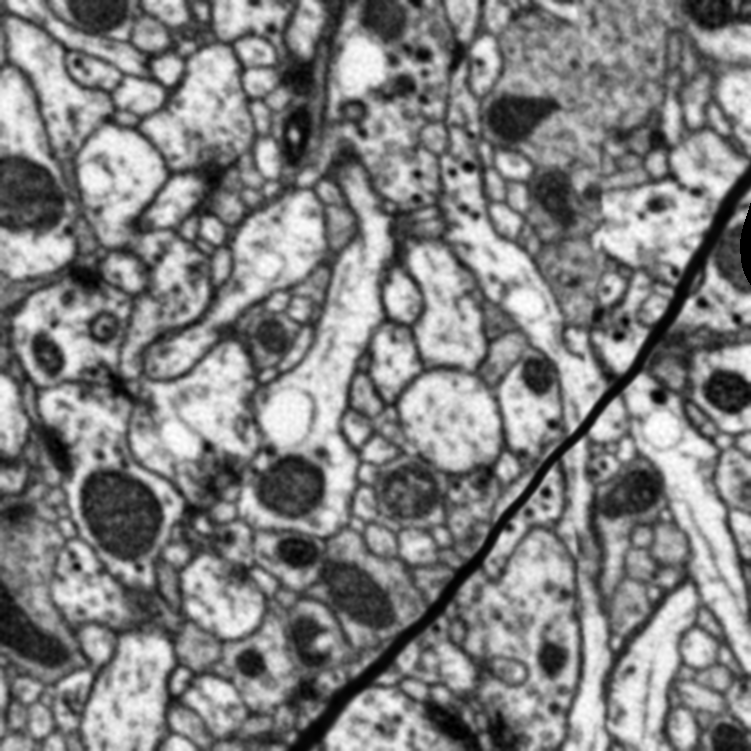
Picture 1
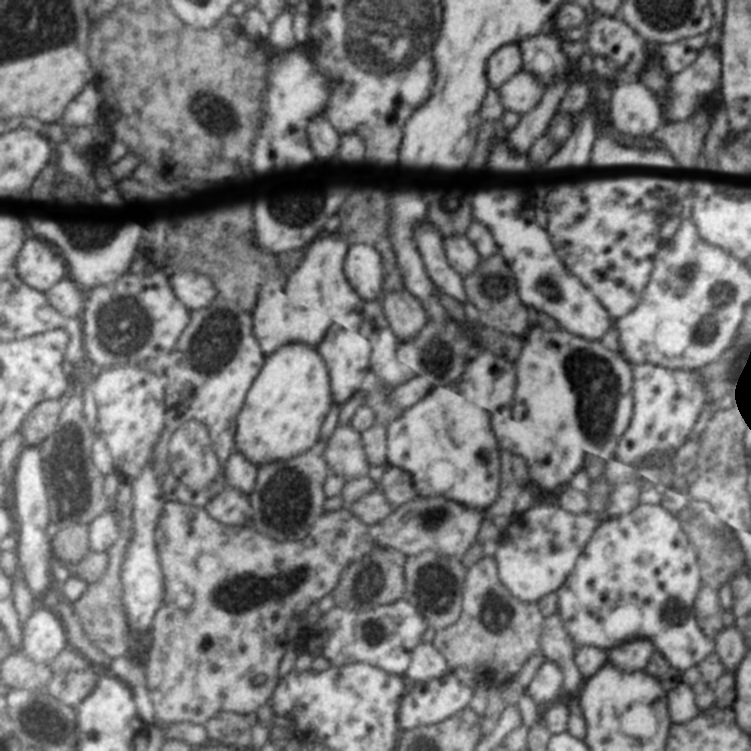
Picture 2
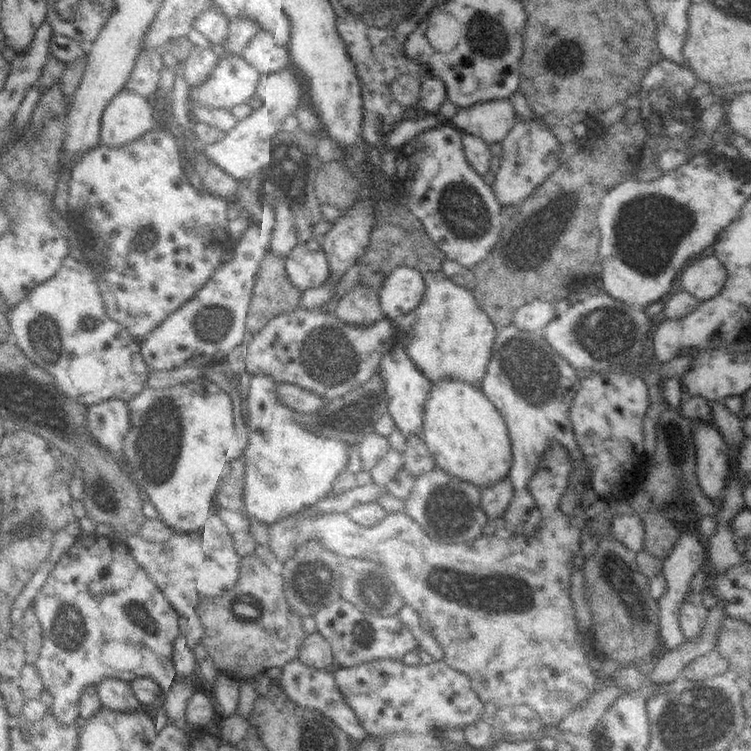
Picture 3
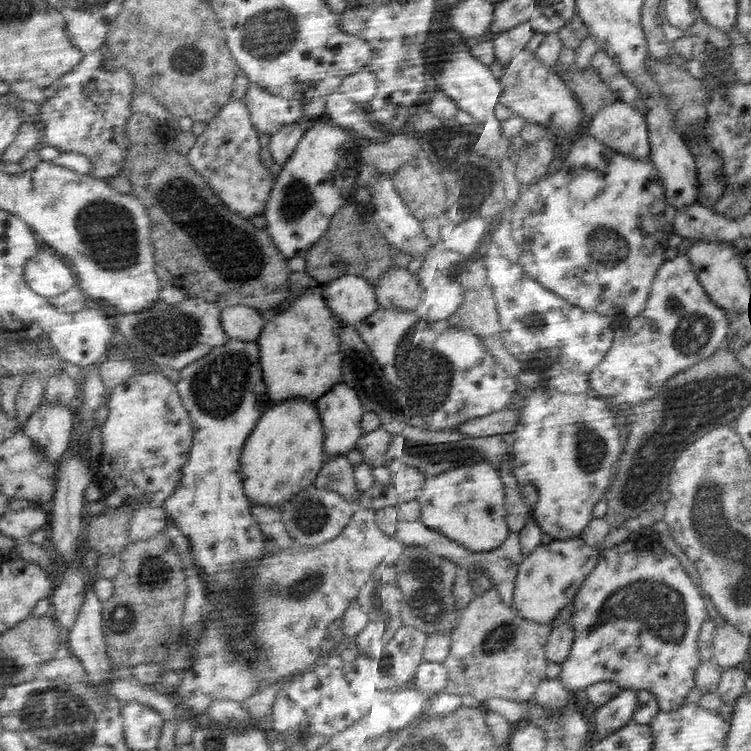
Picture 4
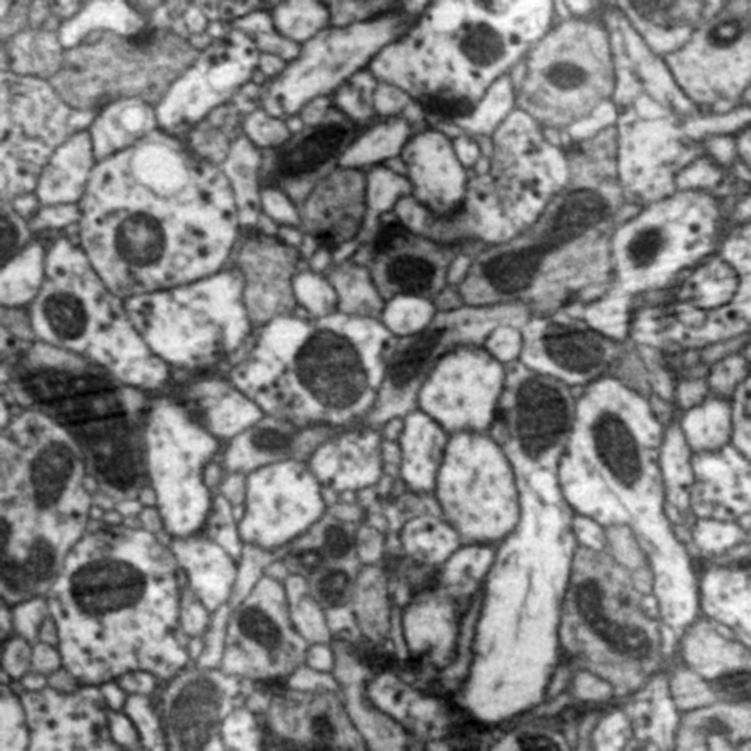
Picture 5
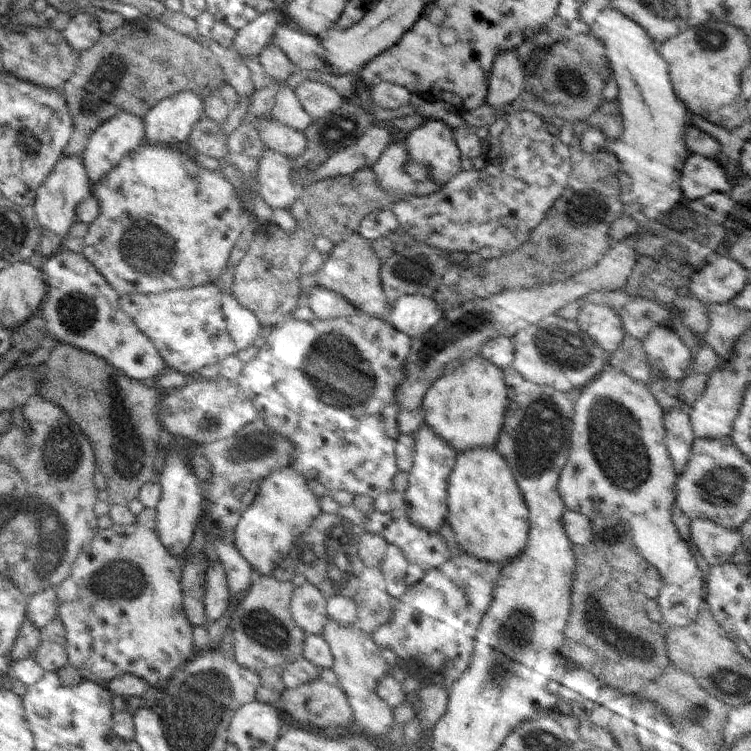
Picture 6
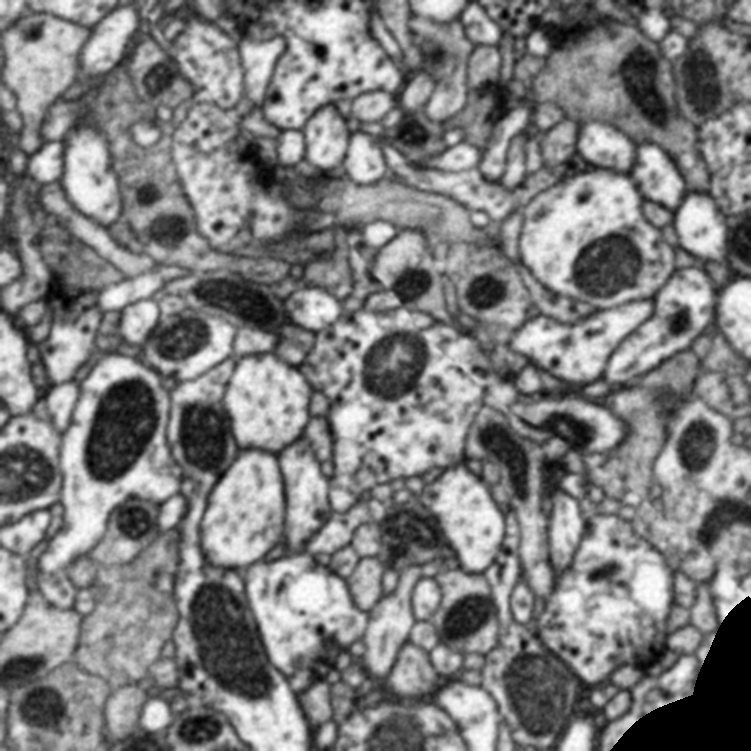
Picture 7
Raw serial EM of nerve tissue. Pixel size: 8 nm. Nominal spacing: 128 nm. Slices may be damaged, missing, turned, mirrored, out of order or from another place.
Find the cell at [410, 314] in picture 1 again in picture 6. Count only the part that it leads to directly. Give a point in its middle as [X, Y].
[415, 315]

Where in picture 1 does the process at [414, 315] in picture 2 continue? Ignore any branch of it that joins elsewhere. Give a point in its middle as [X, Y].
[364, 399]

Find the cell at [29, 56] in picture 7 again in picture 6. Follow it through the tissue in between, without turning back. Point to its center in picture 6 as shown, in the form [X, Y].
[707, 63]

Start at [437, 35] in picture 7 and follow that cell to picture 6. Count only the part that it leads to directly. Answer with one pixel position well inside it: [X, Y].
[319, 99]

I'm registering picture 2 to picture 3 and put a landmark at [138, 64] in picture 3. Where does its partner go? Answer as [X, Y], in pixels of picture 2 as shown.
[622, 65]

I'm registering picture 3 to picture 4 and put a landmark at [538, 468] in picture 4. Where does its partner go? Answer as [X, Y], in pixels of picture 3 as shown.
[207, 468]

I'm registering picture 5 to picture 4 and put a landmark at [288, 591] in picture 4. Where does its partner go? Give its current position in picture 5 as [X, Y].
[465, 605]

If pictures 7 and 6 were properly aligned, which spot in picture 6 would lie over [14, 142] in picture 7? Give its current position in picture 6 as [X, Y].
[725, 153]

